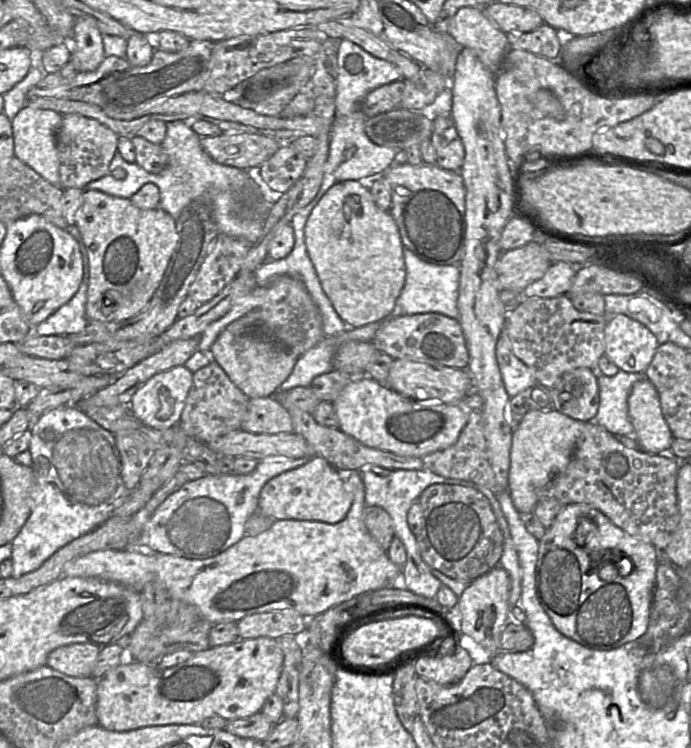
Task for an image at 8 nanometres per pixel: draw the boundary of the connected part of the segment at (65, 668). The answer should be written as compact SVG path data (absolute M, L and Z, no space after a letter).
M93 643L60 646L51 651L46 665L72 677L91 677L101 647Z

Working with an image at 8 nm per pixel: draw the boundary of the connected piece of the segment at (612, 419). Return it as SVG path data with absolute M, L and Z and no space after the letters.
M618 371L614 376L597 372L599 408L594 422L607 429L617 441L631 449L640 449L628 415L628 397L633 384L645 377L641 373Z

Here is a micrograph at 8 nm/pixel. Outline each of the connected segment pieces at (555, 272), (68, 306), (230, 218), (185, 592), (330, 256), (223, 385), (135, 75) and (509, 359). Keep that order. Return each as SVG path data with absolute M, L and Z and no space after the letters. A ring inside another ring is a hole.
M553 262L544 276L527 286L523 293L526 298L554 298L567 295L577 267L566 262Z
M76 225L65 228L78 242L83 260L83 278L74 296L47 319L33 328L39 336L67 336L83 331L89 321L86 317L89 259L80 230Z
M175 120L166 122L166 126L166 136L161 145L169 157L169 163L160 173L150 173L135 162L125 161L121 154L116 151L108 173L90 182L85 189L98 190L111 196L130 198L145 184L155 184L160 191L158 208L169 213L176 220L191 201L203 193L209 193L219 233L243 238L249 243L255 244L262 234L265 218L245 218L241 216L241 208L245 203L248 203L248 197L254 195L263 195L269 206L271 199L273 199L273 194L256 177L256 170L242 170L215 162L205 152L201 145L201 137L188 122ZM118 168L122 168L127 173L122 180L116 179L113 175L113 172Z
M353 470L344 474L353 494L353 501L346 517L338 523L275 520L268 530L254 536L245 535L220 554L204 559L188 559L146 550L99 550L66 563L62 576L97 578L127 586L138 592L141 592L148 582L157 580L163 584L171 598L195 606L212 625L237 623L250 614L273 610L294 610L306 619L311 619L362 593L383 588L404 588L401 584L402 568L389 559L387 552L365 525L365 489L359 471Z
M346 180L333 185L311 211L305 225L304 235L307 253L316 270L321 287L332 303L336 313L348 327L361 328L373 322L384 321L394 314L396 311L396 300L403 289L406 279L406 268L403 256L404 246L393 217L388 211L383 211L377 207L370 193L370 189L355 180Z
M215 361L193 373L192 386L186 398L179 426L190 437L208 444L217 438L241 429L250 398L245 395Z
M190 39L189 46L179 52L168 52L155 49L149 64L145 66L133 66L126 58L108 55L99 67L91 72L78 72L75 76L64 78L58 73L45 75L29 92L28 97L54 97L81 101L98 105L110 117L121 119L126 113L139 108L148 108L148 105L159 100L177 96L188 92L199 92L209 74L209 63L215 42L210 40Z
M504 329L496 343L495 353L501 378L509 398L538 384L533 372L514 355L511 341Z

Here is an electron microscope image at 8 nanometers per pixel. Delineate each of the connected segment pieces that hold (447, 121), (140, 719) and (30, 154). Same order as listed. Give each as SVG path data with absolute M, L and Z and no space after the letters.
M438 116L432 121L431 142L436 151L436 165L459 172L464 162L464 146L451 116Z
M269 637L238 639L231 644L210 647L201 652L194 652L187 661L166 669L160 669L156 666L156 664L141 663L135 660L124 660L121 664L108 671L103 677L97 680L97 724L109 731L125 732L147 726L199 724L203 720L213 716L220 716L227 721L248 718L260 712L265 701L275 693L277 683L281 675L283 662L284 654L282 649L278 645L276 639Z
M25 105L12 120L14 155L49 183L59 187L61 185L56 134L61 125L62 116L61 113L53 110Z

